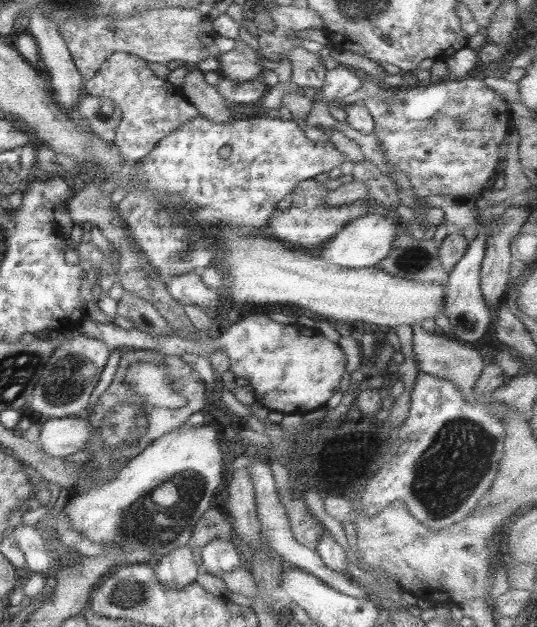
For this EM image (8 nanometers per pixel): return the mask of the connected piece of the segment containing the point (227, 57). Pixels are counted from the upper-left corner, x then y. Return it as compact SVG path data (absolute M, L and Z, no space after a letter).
M235 39L235 46L229 52L223 52L218 57L219 72L223 79L233 82L249 82L253 79L264 79L266 71L261 67L258 54L247 44Z

